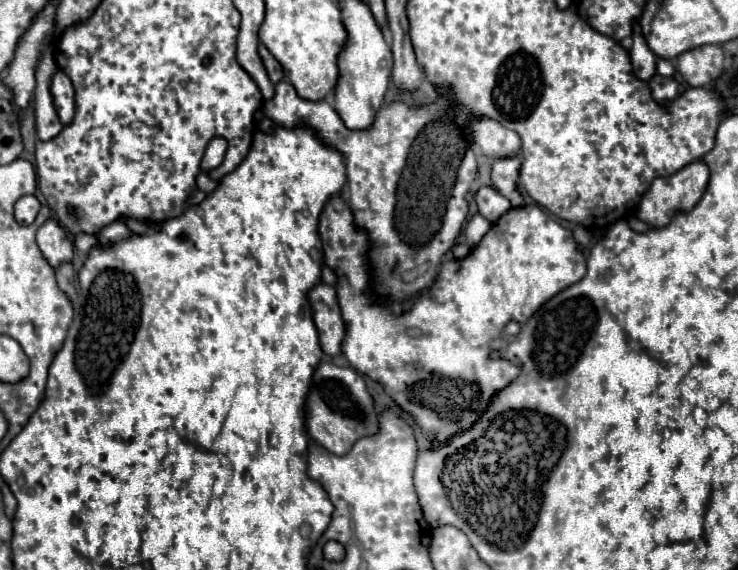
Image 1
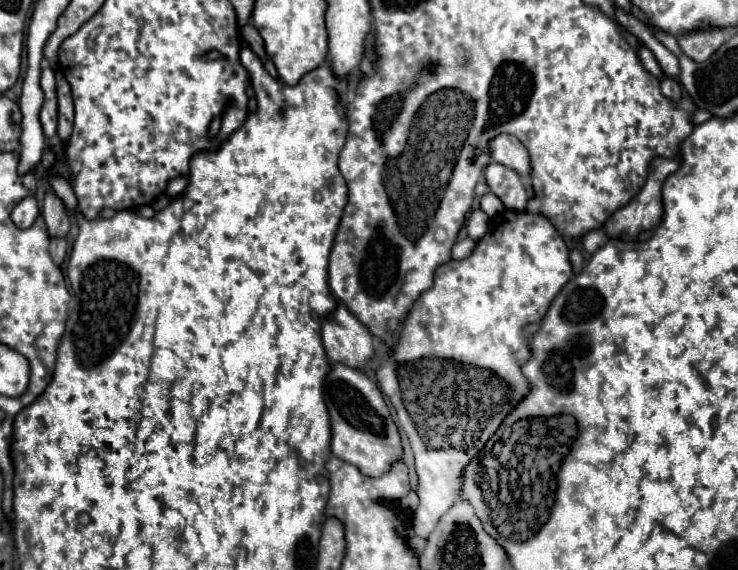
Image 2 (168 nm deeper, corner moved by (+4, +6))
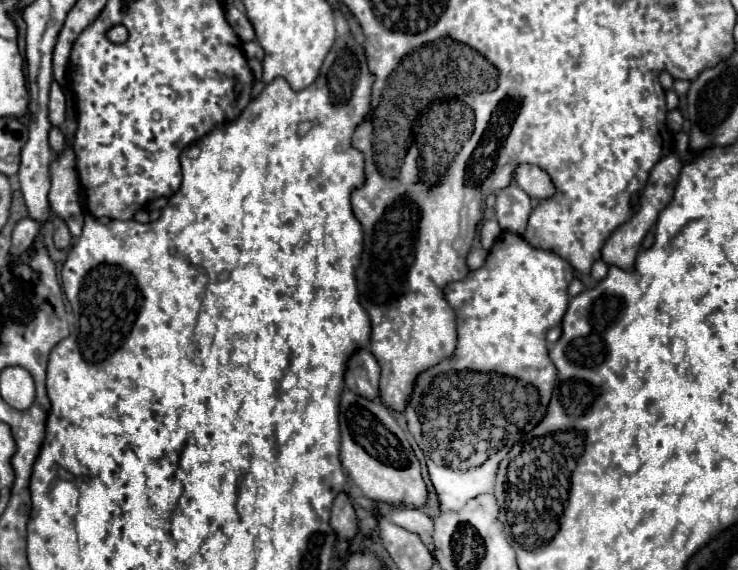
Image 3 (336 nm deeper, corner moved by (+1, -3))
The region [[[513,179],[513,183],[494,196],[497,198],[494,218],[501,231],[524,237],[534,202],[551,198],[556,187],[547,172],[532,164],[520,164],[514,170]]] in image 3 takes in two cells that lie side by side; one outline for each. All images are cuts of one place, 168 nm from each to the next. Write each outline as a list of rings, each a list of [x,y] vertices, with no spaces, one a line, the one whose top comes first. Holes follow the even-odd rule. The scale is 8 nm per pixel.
[[[520,164],[514,170],[513,179],[513,183],[520,186],[535,203],[548,200],[556,193],[551,177],[539,166]]]
[[[515,183],[498,191],[494,196],[494,199],[496,198],[495,212],[497,215],[494,214],[494,218],[501,231],[524,237],[529,216],[535,207],[533,199]]]

